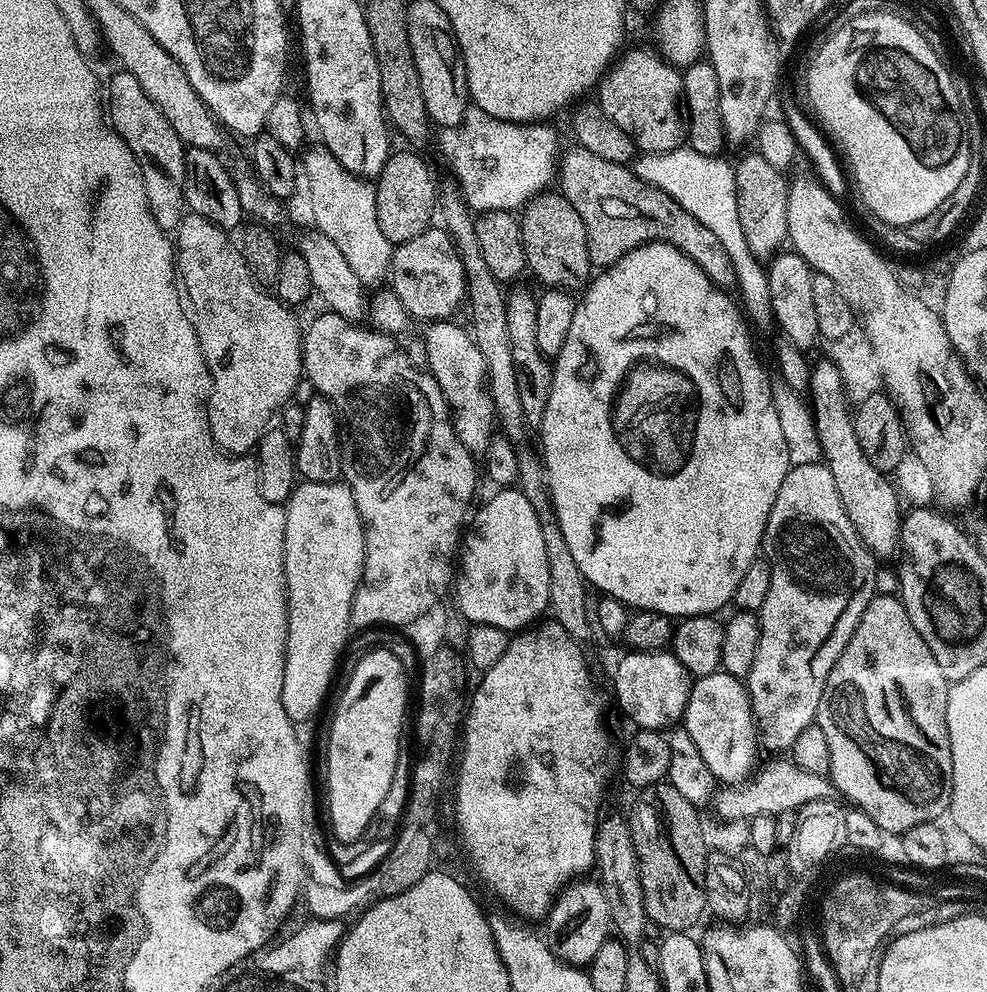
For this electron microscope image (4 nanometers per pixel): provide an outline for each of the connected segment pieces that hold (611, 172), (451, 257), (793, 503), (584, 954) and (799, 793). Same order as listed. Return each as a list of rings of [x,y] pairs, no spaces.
[[[579,146],[573,149],[561,161],[558,186],[570,206],[578,210],[582,226],[586,226],[590,258],[597,269],[610,267],[643,244],[669,244],[686,254],[720,288],[728,290],[737,283],[734,262],[726,254],[726,246],[694,214],[682,210],[674,198],[641,180],[628,164],[606,162],[606,158],[598,158],[598,154]]]
[[[429,226],[425,232],[410,238],[405,244],[397,244],[392,249],[392,266],[390,269],[390,288],[401,300],[409,317],[416,316],[423,322],[451,321],[452,312],[456,312],[465,303],[468,279],[464,277],[464,260],[456,249],[456,243],[448,233],[440,228]]]
[[[821,462],[810,466],[789,467],[786,478],[782,478],[782,486],[778,486],[778,498],[774,498],[774,506],[770,510],[770,518],[766,522],[764,531],[764,542],[762,545],[763,558],[757,558],[750,562],[746,574],[738,582],[738,590],[734,590],[732,604],[741,612],[755,612],[760,617],[760,637],[758,638],[758,654],[754,654],[754,666],[746,677],[748,689],[748,707],[752,709],[752,718],[756,722],[758,740],[772,751],[772,754],[784,754],[792,747],[798,736],[811,724],[815,724],[818,714],[818,702],[822,702],[822,690],[826,686],[826,678],[830,670],[834,670],[834,662],[846,650],[866,606],[877,595],[876,569],[878,567],[877,557],[864,545],[862,538],[856,532],[855,526],[850,522],[846,510],[842,506],[842,498],[838,498],[838,486],[834,482],[834,474],[830,474],[828,465]]]
[[[576,878],[564,885],[560,895],[552,902],[552,907],[546,913],[548,920],[547,939],[556,954],[568,964],[587,966],[592,963],[594,954],[602,950],[602,946],[610,939],[612,919],[610,906],[606,906],[606,894],[595,879]]]
[[[772,758],[772,761],[764,766],[762,764],[744,781],[721,787],[713,797],[712,806],[724,820],[746,822],[762,815],[776,817],[784,812],[793,812],[806,802],[833,799],[835,794],[831,779],[802,770],[791,759]]]

